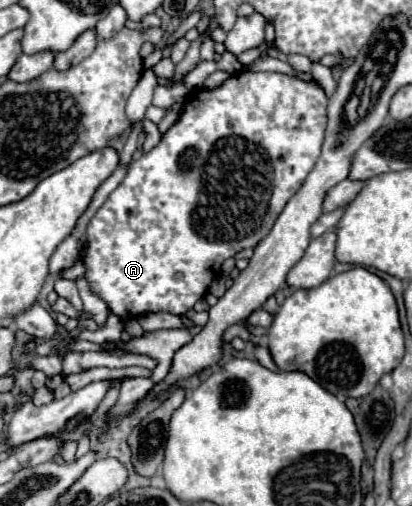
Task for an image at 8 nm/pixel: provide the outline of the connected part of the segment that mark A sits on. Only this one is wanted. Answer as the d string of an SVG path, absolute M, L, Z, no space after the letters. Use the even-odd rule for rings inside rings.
M245 70L235 76L231 76L227 82L223 82L219 88L213 90L197 90L191 94L183 106L181 118L161 136L161 142L151 150L141 154L137 160L131 162L129 172L125 180L113 190L107 198L107 202L95 212L87 226L87 238L89 238L89 248L87 248L87 274L85 278L89 280L91 288L95 294L99 294L109 310L113 310L119 318L135 318L145 312L161 312L167 310L171 314L185 314L187 310L193 308L193 304L205 296L207 286L211 284L213 278L217 278L221 264L235 256L243 248L255 248L255 244L269 234L273 228L277 216L281 214L283 206L289 202L289 198L301 188L303 180L307 174L313 170L321 144L323 144L323 132L327 124L327 98L323 94L323 88L317 82L303 82L279 72L253 72Z

